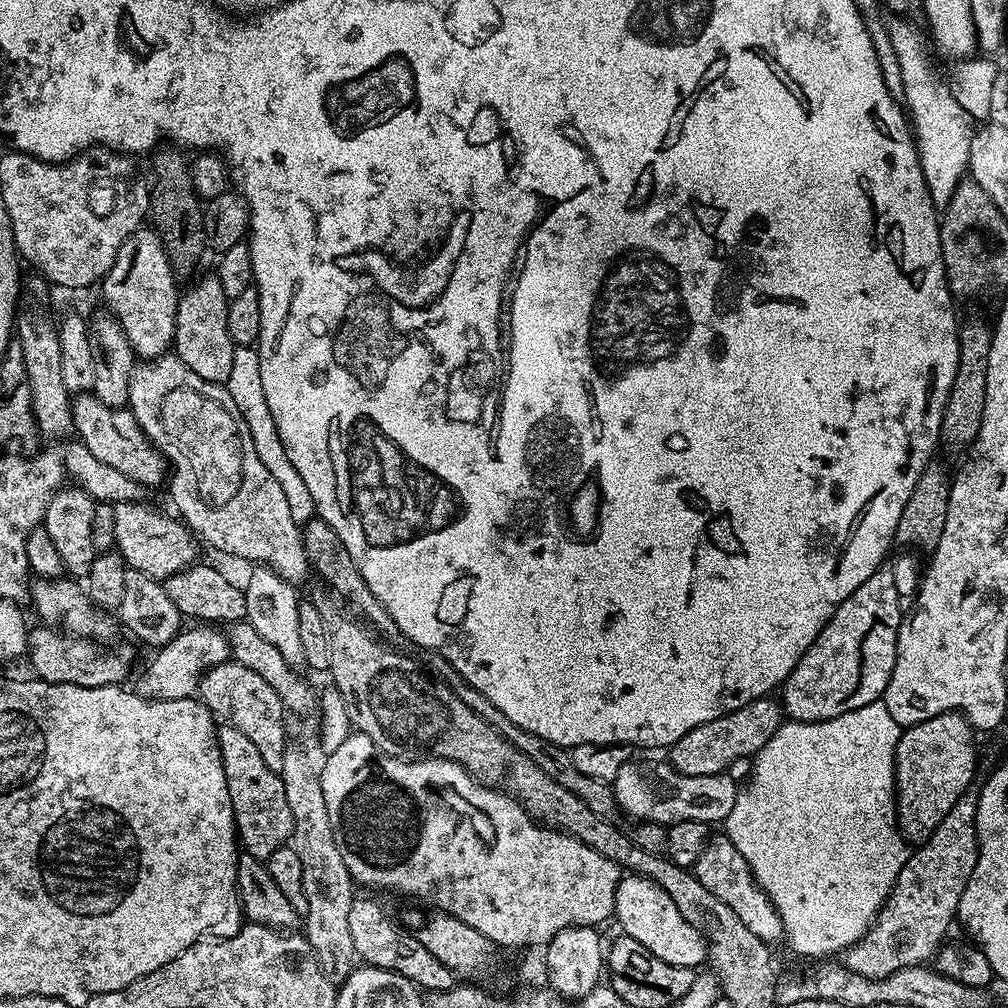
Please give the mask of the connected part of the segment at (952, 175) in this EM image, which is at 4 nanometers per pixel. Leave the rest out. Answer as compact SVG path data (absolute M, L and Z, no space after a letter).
M892 18L887 21L890 44L894 46L895 57L902 70L906 110L916 137L916 153L920 155L922 174L926 178L932 203L937 209L943 210L950 198L954 198L954 190L958 190L960 181L965 179L969 171L968 159L974 133L972 116L977 122L988 120L993 81L998 68L992 64L972 64L969 68L958 69L955 96L936 77L936 68L932 65L933 53L930 51L930 40L925 29L919 23L911 24L904 19L908 18Z

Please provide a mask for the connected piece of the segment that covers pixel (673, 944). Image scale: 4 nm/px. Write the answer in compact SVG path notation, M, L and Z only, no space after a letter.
M628 874L623 877L616 891L616 911L614 920L620 923L619 931L623 935L634 938L634 942L642 942L654 958L662 958L670 966L699 969L708 958L708 943L704 936L678 911L674 901L662 886L647 880L645 876Z

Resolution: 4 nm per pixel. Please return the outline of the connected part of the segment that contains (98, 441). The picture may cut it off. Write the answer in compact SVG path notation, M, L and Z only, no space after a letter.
M91 394L77 395L72 401L72 427L79 443L84 444L98 462L114 466L114 470L126 474L126 478L144 485L148 490L152 490L155 484L165 483L166 461L144 437L144 431L127 407L111 408L98 402L98 398Z

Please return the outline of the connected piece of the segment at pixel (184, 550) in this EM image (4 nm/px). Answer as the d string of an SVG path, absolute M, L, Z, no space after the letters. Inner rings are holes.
M138 500L113 504L113 508L114 538L116 539L114 548L131 571L141 572L163 582L197 563L196 544L198 545L198 540L183 520L175 515L167 516L166 513L151 508L148 502Z

